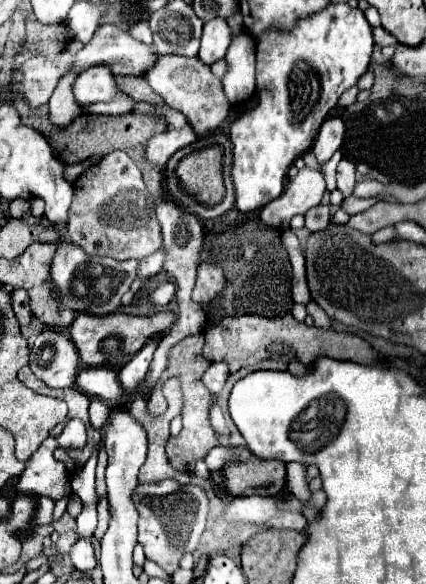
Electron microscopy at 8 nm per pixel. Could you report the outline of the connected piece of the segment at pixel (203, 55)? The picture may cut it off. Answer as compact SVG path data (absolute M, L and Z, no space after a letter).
M216 17L212 21L206 21L198 59L206 65L212 65L214 61L224 59L230 41L232 41L232 31L230 31L226 19Z

